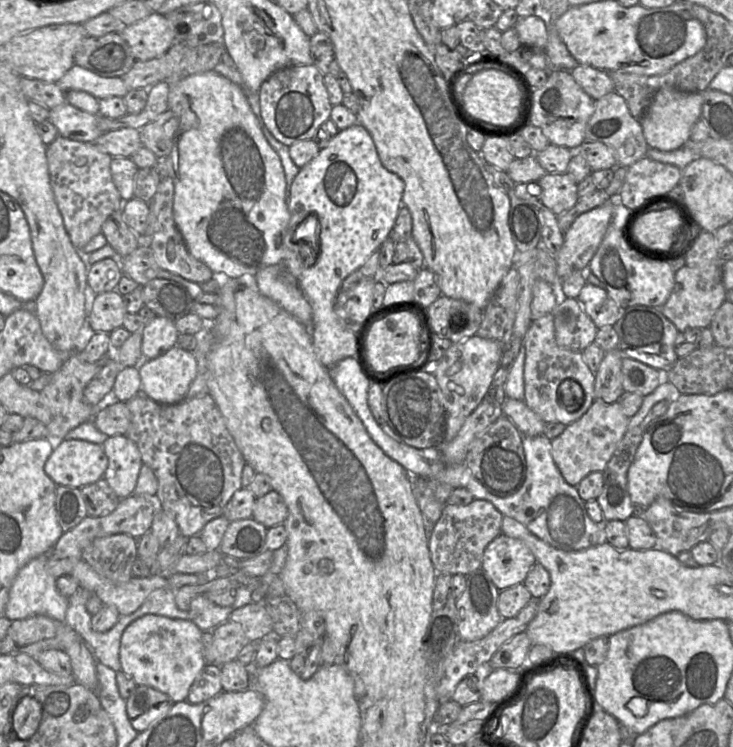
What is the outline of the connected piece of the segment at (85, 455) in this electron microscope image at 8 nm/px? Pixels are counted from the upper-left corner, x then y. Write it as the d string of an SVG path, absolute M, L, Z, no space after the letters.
M64 438L55 442L44 471L57 486L81 488L102 478L107 466L108 458L102 445Z

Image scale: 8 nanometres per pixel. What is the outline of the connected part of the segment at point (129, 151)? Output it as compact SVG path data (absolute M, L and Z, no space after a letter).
M134 128L108 131L93 142L101 151L112 157L128 157L143 147L140 132Z

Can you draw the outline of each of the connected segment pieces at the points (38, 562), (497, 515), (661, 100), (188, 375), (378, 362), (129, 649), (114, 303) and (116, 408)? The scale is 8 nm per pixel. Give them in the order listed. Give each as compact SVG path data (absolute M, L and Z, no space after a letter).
M46 552L25 564L17 573L9 590L8 602L3 616L11 621L31 616L43 615L64 622L69 605L69 598L63 596L57 586L56 579L49 574L46 564L49 552Z
M474 499L467 505L445 504L429 539L430 556L437 573L468 575L481 568L486 547L501 534L503 515L487 500Z
M663 87L653 96L647 110L640 119L649 148L672 151L690 140L690 131L701 117L702 95L699 92L684 92L673 87Z
M173 346L162 355L139 364L142 391L159 404L177 404L186 398L197 374L192 351Z
M402 311L388 315L375 322L364 334L361 353L362 362L373 373L384 373L407 366L418 357L419 336L419 321L413 313Z
M155 614L144 615L126 627L121 637L121 671L137 685L149 686L168 695L174 703L187 701L190 687L206 665L202 634L190 620L172 619Z
M117 290L97 294L88 314L89 330L111 332L123 325L126 313L123 295Z
M110 398L98 409L92 419L95 426L108 437L125 434L130 420L131 414L126 402Z

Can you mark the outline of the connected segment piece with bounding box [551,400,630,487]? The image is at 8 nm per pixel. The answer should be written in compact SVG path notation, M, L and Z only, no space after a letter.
M595 400L578 420L551 440L551 455L564 480L577 487L592 472L603 472L615 449L627 431L629 418L617 403Z

